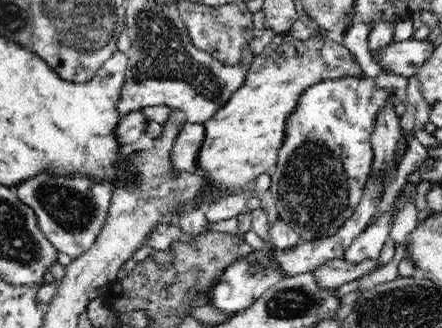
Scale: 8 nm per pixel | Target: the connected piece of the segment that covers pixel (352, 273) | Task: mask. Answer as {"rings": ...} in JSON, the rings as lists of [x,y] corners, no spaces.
{"rings":[[[333,258],[327,260],[327,264],[319,264],[319,268],[315,268],[311,273],[315,275],[319,286],[336,289],[347,282],[355,282],[363,276],[369,276],[379,268],[377,262],[379,259],[367,259],[357,264],[349,263],[347,259]]]}

